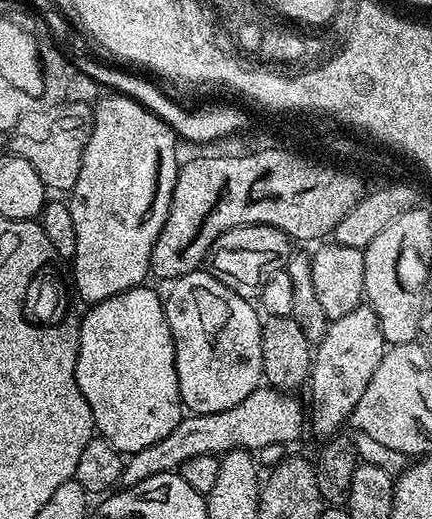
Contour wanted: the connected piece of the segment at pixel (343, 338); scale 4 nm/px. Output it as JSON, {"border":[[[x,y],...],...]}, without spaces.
{"border":[[[360,304],[353,308],[353,312],[334,319],[328,325],[323,338],[314,347],[309,375],[311,406],[315,409],[309,414],[309,430],[320,434],[320,439],[330,439],[344,429],[353,408],[357,408],[357,400],[365,396],[365,388],[369,388],[377,364],[381,364],[384,349],[379,317],[369,305]]]}

